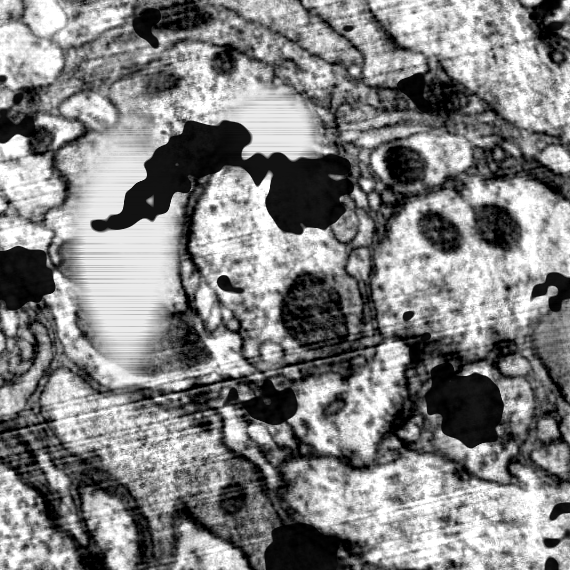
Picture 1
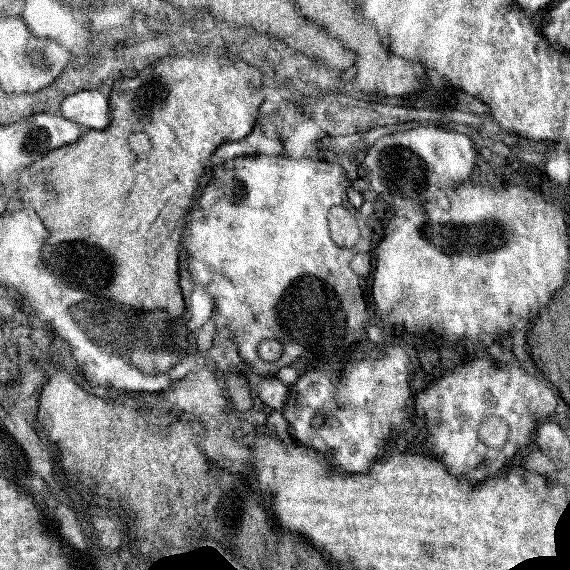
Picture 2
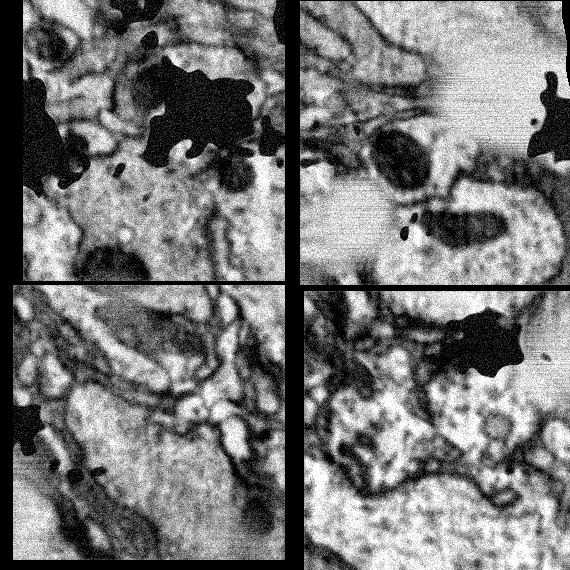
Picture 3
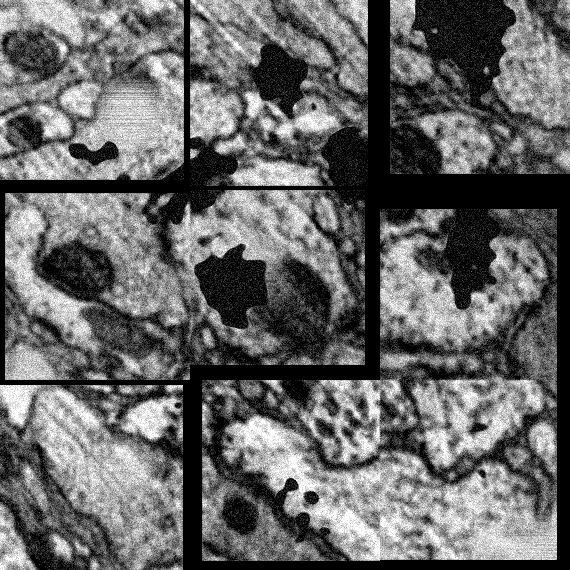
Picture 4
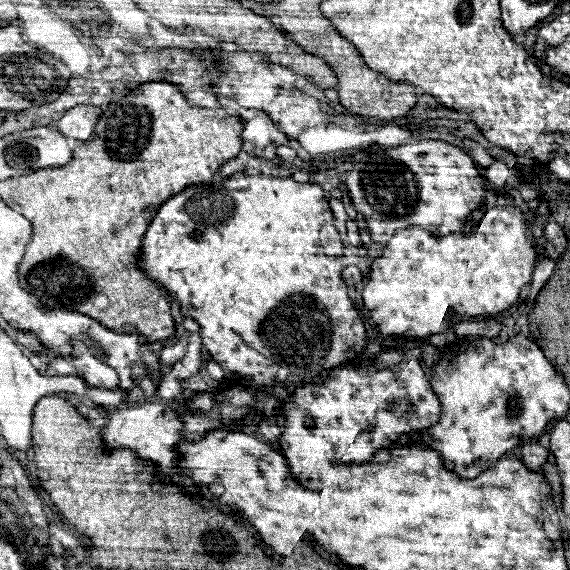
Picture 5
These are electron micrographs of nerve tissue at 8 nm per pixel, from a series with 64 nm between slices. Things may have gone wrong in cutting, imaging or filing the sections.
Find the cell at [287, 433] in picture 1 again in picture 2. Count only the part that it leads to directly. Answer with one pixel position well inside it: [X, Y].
[277, 422]

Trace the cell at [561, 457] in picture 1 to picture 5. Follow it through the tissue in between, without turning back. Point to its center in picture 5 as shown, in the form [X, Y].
[534, 454]

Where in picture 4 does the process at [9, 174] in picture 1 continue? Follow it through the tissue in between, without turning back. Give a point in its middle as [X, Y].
[26, 127]

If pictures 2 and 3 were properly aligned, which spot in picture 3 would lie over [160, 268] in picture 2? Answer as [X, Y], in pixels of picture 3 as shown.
[197, 276]

